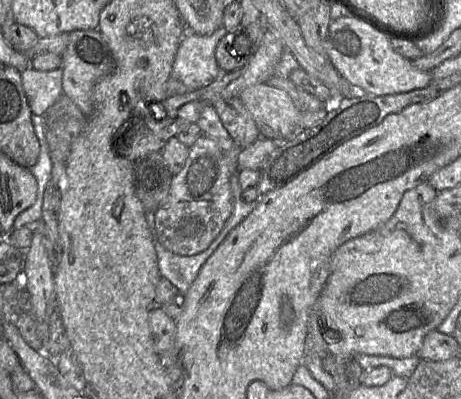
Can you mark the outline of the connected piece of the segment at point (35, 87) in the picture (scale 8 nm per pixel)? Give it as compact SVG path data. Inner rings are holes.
M28 68L21 73L22 87L31 112L42 116L63 94L62 69L37 71Z

